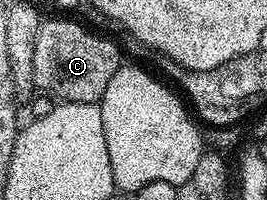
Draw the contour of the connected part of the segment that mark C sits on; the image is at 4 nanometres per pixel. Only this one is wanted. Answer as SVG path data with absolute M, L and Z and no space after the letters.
M44 20L37 31L37 43L33 43L33 79L36 90L63 101L81 103L99 103L102 93L109 86L114 73L120 69L119 49L107 37L99 33L90 33L83 25L75 21Z

